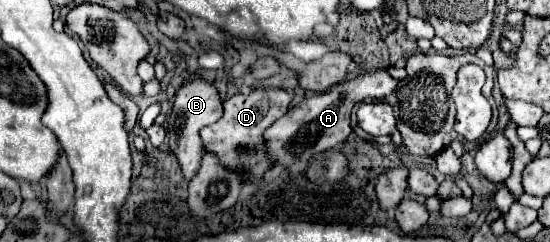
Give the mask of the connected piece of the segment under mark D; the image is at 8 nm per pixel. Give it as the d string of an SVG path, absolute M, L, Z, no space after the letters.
M252 90L250 94L236 94L230 100L224 102L224 116L214 122L212 126L206 126L200 130L204 150L214 152L222 164L234 166L234 168L248 168L244 180L246 182L260 182L264 170L270 170L270 160L264 154L262 142L264 142L264 130L274 124L280 116L286 114L288 104L292 102L292 94L286 90Z

